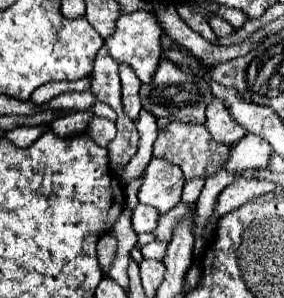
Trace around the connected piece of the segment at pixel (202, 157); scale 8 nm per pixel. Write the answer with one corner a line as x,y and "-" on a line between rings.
164,118
158,120
158,138
154,142
154,156
166,158
166,160
178,164
182,168
186,180
192,180
192,178
206,180
208,176
218,174
224,168
226,160
230,158
230,150
232,150
232,144
222,144
222,142
212,140
206,126
196,126
196,124
186,126
186,124
170,122

